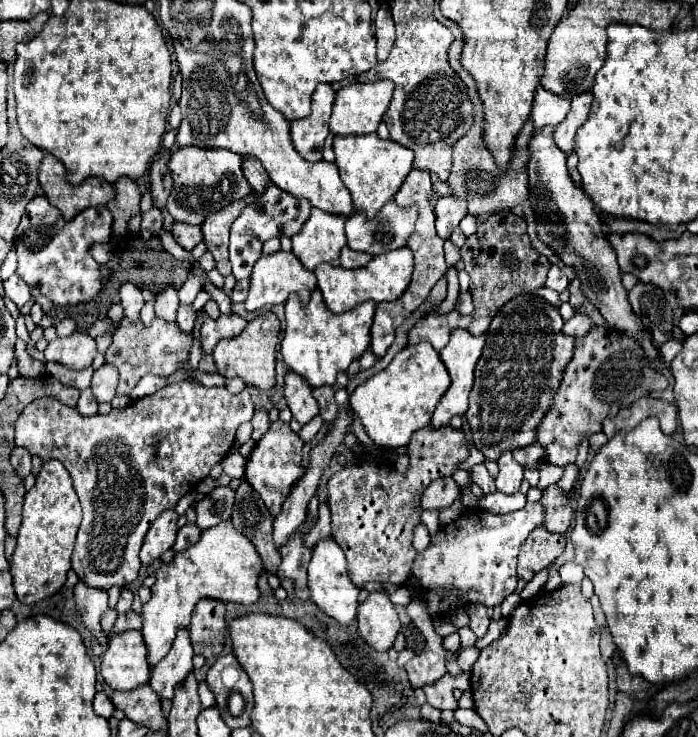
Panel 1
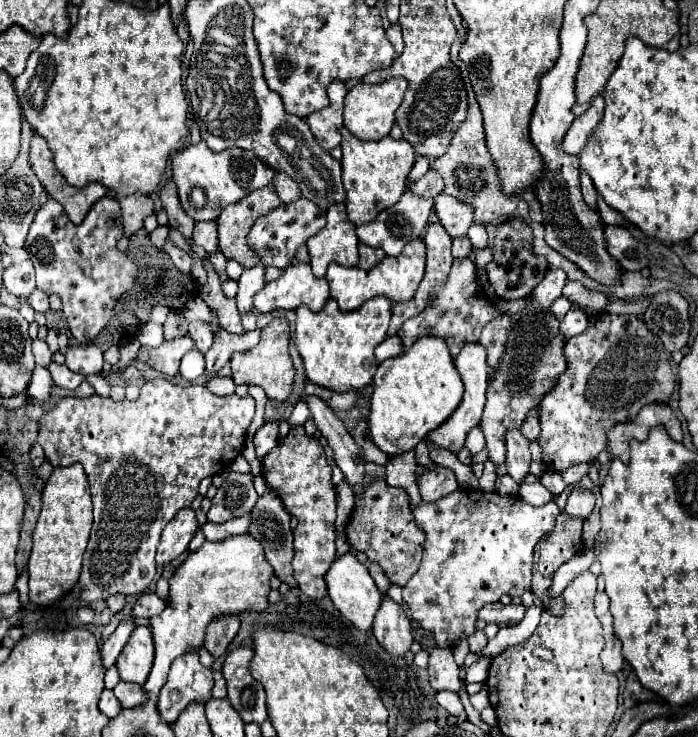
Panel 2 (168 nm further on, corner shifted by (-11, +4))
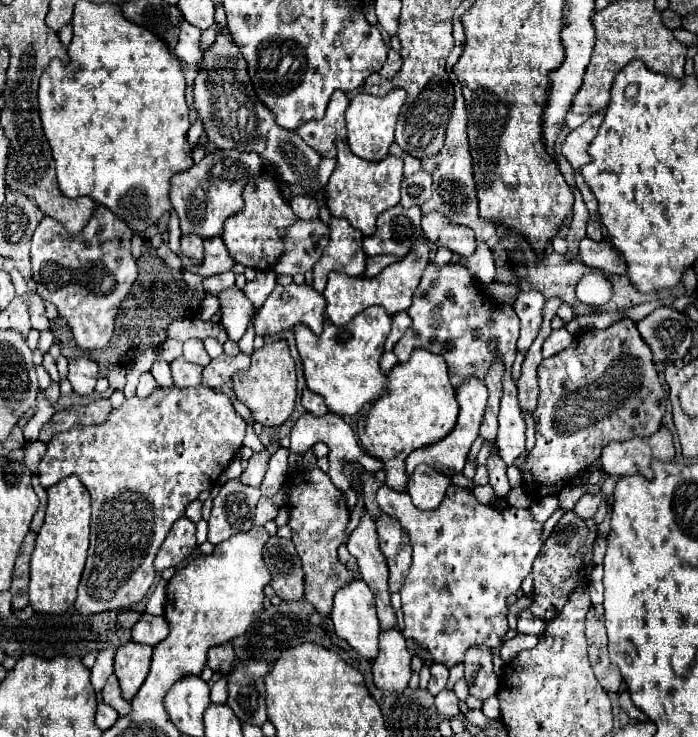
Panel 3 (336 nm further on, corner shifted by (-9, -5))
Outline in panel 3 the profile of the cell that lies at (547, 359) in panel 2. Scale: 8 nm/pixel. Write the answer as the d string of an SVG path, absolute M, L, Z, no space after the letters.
M492 448L492 452L490 452L486 468L490 472L490 484L496 492L496 496L498 498L506 496L510 492L510 484L508 484L508 476L506 476L506 464L502 464L502 458L498 456L496 448Z

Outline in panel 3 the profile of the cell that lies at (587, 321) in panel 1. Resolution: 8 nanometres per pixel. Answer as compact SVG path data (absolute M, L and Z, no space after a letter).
M566 328L554 330L554 332L548 336L548 340L544 342L544 346L542 346L542 356L544 356L544 358L550 358L550 356L558 354L560 350L568 348L568 346L572 344L572 340L574 340L574 336L572 336Z

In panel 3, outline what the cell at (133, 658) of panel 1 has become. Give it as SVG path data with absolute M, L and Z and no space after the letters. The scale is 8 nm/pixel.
M126 642L124 646L118 648L114 656L114 674L120 682L122 696L126 700L132 700L134 694L140 690L148 676L152 660L152 646L140 644L140 642Z

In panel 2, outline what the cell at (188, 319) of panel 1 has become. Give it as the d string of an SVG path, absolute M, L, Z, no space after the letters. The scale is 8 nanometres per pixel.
M192 321L192 323L188 325L188 335L190 335L190 339L194 341L194 347L196 347L198 351L202 351L202 353L206 353L206 351L210 349L212 339L214 339L210 327L208 327L206 323L200 323L200 321Z

